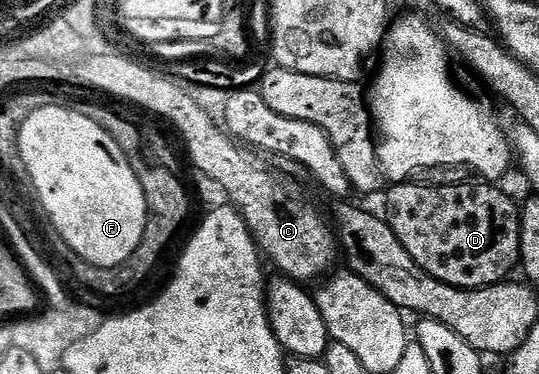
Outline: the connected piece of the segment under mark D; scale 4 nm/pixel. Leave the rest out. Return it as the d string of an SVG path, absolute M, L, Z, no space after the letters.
M405 181L389 186L388 191L388 215L386 222L392 227L392 232L398 237L398 241L410 253L412 260L418 264L428 275L432 275L438 281L442 281L451 287L462 287L471 289L474 287L489 287L495 283L503 283L509 278L512 270L517 270L520 263L520 217L518 207L515 207L502 192L499 186L488 181L475 181L476 183L448 183L445 187L427 187L424 183L412 183L416 181Z

